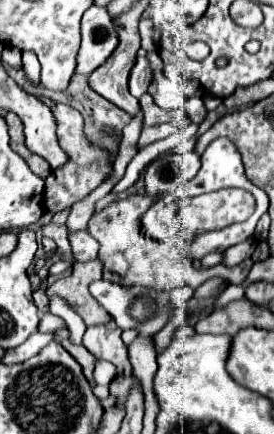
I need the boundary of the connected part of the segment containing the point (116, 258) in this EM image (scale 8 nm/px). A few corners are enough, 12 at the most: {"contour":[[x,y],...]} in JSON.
{"contour":[[130,195],[88,221],[104,279],[122,287],[248,285],[252,259],[196,269],[176,245],[142,235],[160,197]]}

